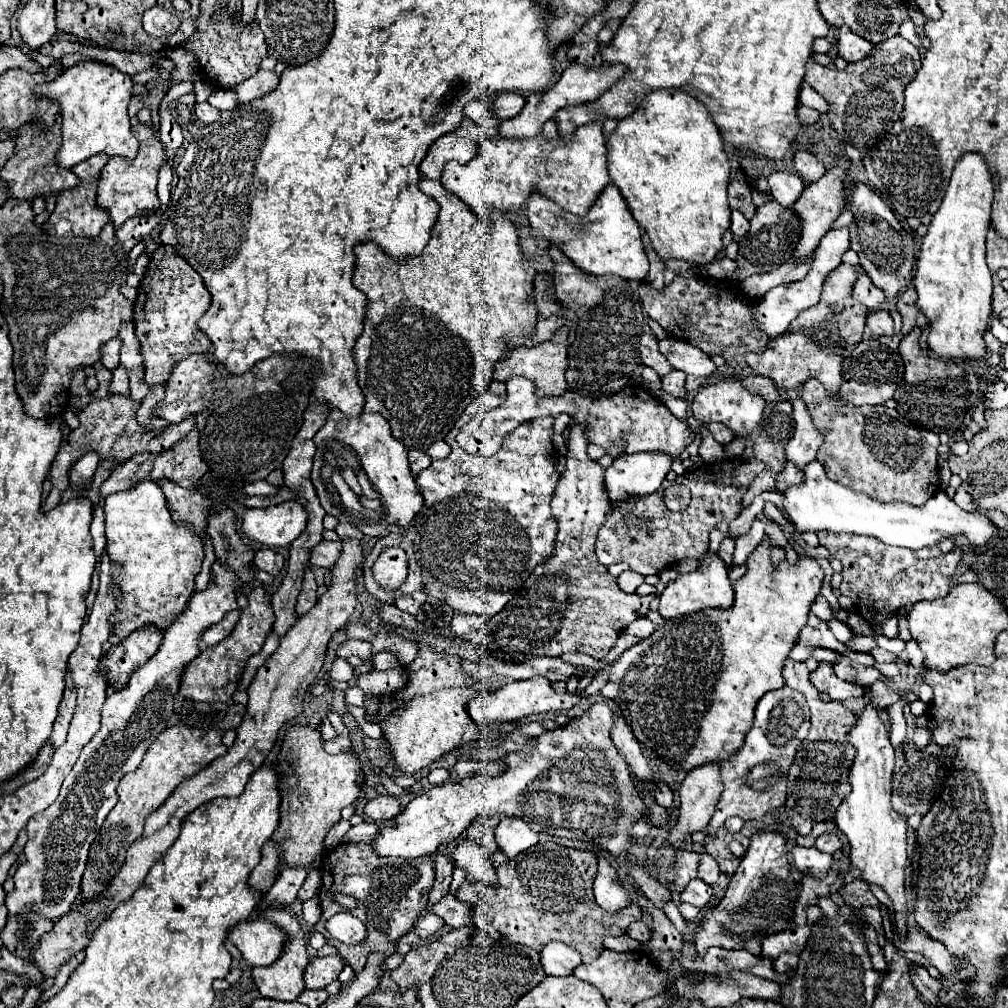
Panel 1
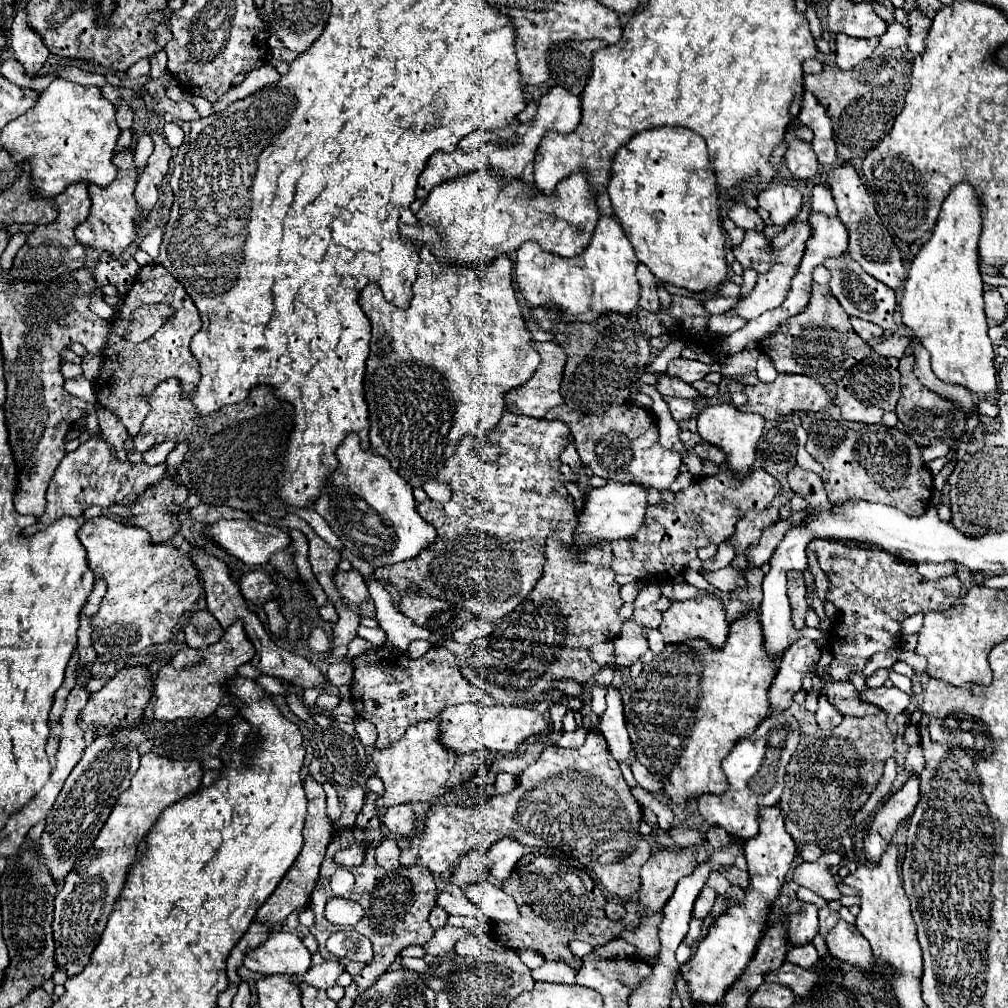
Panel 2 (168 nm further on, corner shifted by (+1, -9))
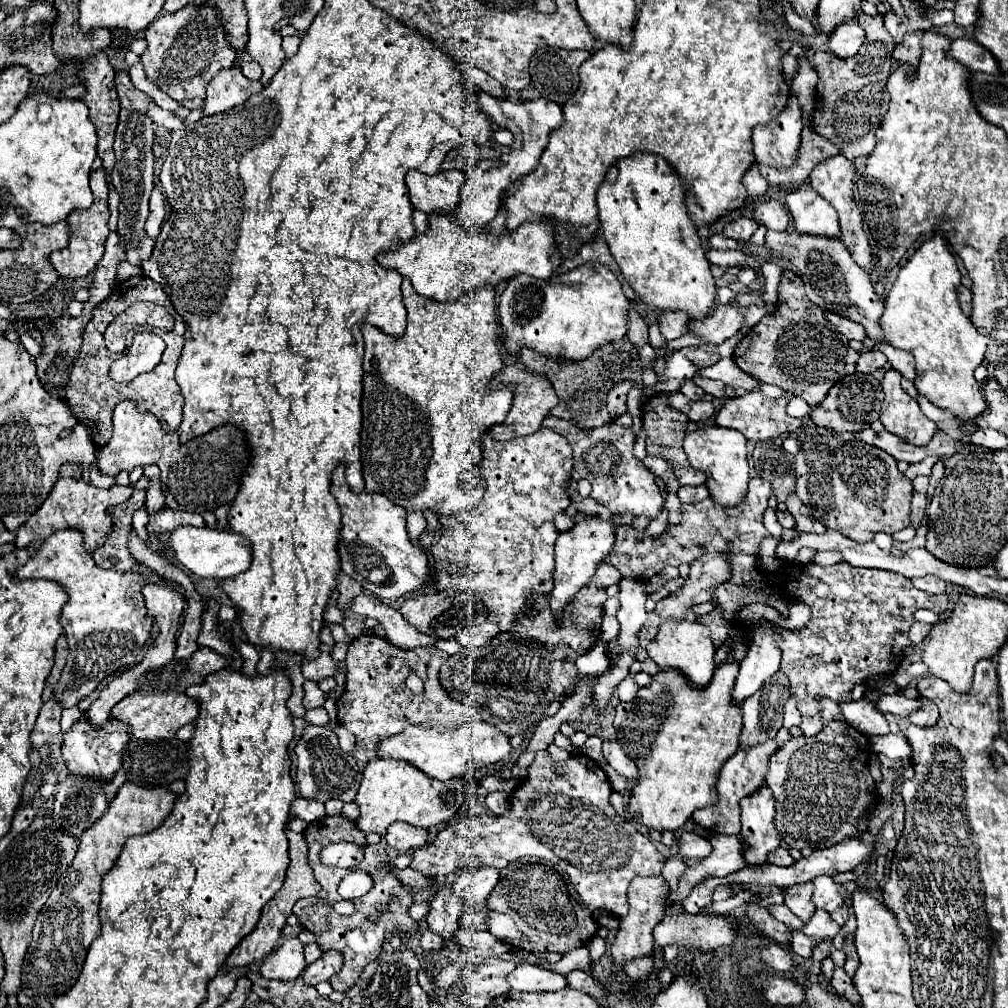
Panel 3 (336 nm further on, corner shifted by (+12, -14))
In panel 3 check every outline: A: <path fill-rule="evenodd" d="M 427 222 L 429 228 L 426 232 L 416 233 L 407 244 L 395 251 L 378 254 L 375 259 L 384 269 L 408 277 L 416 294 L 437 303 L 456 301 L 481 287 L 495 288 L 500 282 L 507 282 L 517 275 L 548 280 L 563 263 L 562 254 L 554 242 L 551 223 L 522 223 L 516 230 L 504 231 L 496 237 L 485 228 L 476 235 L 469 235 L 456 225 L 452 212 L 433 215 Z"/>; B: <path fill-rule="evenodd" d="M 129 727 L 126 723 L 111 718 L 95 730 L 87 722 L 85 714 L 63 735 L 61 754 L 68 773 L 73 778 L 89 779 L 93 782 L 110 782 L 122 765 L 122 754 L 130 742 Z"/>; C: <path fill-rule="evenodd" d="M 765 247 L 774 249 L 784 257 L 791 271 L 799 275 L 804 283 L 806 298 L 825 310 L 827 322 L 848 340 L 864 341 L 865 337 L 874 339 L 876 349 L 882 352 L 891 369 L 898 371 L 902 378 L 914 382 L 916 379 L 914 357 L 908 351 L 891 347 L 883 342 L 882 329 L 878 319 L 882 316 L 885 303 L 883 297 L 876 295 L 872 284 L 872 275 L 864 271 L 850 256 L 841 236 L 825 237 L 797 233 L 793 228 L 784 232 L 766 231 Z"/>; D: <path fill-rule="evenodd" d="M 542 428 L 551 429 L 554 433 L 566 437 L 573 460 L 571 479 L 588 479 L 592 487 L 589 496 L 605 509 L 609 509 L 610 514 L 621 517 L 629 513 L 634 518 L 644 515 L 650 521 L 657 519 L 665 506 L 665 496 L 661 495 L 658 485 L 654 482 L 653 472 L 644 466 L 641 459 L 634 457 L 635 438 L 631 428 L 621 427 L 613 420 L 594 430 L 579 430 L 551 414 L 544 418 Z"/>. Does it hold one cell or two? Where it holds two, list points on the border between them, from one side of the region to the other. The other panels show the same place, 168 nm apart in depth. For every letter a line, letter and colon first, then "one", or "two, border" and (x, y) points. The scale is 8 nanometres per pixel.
A: one
B: one
C: two, border (825, 310), (832, 310), (837, 314), (857, 321), (863, 327), (866, 335)
D: one

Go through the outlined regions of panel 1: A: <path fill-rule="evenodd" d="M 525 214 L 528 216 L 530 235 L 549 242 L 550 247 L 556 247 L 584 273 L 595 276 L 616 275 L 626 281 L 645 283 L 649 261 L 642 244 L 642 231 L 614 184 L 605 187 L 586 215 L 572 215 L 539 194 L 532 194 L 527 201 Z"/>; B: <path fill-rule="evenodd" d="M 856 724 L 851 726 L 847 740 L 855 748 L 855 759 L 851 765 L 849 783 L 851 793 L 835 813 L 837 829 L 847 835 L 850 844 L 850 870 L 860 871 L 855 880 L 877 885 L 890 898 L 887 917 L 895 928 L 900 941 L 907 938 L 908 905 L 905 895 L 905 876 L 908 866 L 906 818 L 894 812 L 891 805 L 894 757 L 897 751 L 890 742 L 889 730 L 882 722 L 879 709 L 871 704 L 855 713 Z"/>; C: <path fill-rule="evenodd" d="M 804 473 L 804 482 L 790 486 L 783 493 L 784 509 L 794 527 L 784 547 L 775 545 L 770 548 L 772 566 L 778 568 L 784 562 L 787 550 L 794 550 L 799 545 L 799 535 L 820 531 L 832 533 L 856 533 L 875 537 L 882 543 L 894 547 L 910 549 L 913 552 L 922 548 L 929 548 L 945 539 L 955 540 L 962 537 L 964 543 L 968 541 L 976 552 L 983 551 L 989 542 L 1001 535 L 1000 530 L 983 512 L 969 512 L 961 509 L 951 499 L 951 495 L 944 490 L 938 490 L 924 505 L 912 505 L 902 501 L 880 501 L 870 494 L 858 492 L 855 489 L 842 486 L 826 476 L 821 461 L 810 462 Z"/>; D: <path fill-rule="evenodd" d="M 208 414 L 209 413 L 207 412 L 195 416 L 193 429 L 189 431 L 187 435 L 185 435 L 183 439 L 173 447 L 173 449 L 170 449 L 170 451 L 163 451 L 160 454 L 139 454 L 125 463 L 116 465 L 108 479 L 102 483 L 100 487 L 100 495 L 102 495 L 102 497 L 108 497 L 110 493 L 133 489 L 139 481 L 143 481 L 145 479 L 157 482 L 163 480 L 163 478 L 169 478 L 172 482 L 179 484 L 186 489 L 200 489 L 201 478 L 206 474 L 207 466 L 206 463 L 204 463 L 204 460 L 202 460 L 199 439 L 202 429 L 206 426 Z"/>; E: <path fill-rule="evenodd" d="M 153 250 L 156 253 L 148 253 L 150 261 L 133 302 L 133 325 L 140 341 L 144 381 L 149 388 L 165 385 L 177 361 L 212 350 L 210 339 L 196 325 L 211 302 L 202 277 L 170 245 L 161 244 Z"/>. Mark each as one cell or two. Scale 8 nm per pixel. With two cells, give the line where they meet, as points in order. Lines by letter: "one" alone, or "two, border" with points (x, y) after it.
A: one
B: one
C: one
D: one
E: one

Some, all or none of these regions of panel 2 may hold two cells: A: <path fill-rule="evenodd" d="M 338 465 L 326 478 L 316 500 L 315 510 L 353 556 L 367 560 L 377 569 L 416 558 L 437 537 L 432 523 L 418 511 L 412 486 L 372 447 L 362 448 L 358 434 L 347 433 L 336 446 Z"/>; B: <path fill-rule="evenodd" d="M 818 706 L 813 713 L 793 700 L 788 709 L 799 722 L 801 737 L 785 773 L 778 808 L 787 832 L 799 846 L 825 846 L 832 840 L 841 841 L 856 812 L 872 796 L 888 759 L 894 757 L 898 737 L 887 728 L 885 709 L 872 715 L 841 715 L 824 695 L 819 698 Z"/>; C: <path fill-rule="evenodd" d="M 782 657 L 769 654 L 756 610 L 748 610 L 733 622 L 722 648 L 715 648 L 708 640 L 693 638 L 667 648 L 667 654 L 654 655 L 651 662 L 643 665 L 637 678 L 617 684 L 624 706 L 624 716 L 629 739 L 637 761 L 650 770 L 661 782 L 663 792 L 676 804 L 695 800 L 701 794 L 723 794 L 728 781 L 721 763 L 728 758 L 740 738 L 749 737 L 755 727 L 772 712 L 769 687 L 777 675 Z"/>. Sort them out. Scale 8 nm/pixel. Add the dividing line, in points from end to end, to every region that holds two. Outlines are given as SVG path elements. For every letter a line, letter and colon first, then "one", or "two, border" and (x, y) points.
A: one
B: two, border (815, 713), (814, 717), (817, 724), (824, 729), (835, 726), (843, 715)
C: one

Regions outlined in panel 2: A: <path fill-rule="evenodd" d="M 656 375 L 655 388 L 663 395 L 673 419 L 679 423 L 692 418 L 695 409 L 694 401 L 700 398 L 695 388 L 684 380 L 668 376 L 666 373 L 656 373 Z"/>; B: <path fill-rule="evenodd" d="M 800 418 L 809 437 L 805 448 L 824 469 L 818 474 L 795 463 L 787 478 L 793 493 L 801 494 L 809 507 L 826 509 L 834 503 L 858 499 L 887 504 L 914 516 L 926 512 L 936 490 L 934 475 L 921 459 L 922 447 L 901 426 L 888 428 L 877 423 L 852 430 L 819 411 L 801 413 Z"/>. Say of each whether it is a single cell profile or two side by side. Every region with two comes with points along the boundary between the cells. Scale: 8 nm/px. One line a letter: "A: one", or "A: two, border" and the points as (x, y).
A: two, border (664, 397), (668, 395), (687, 397), (693, 401)
B: two, border (820, 474), (825, 493), (832, 504)

